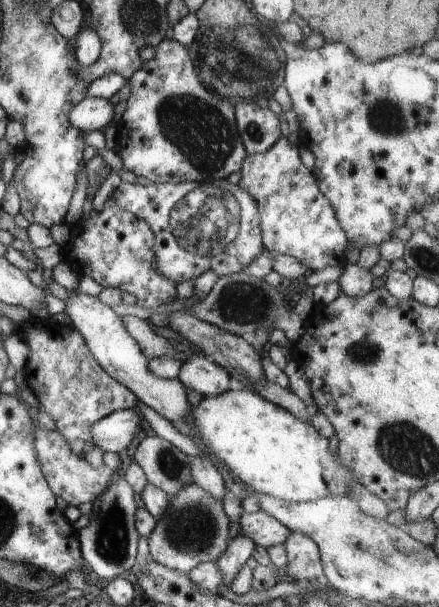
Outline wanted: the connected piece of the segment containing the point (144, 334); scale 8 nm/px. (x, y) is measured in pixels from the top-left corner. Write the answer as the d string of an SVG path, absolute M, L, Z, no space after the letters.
M125 315L121 317L125 329L130 333L130 336L140 345L142 352L146 358L159 357L160 355L172 355L181 362L181 357L173 352L169 346L169 342L162 336L154 332L152 324L146 320L139 319L134 315Z

